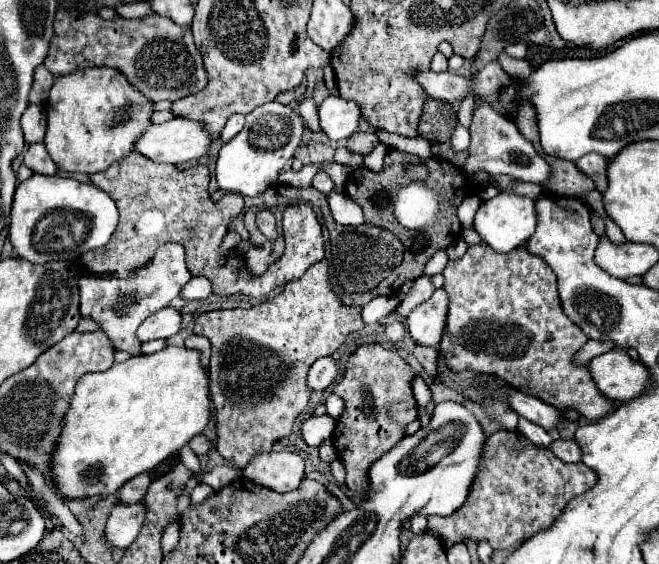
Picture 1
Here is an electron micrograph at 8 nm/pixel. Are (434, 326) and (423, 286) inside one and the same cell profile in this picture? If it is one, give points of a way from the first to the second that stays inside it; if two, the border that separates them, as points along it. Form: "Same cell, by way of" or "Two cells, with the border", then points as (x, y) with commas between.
Two cells, with the border (405, 318), (418, 305), (421, 305), (422, 303), (424, 303), (424, 301), (430, 299), (430, 297), (432, 297), (434, 291), (436, 291), (437, 288)

